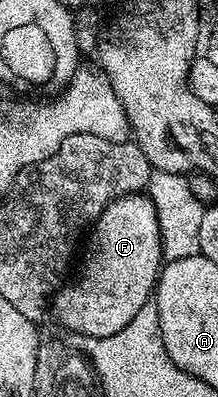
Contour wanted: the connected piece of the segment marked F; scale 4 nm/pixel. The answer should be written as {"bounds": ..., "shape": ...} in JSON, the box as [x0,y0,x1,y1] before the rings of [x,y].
{"bounds":[51,192,163,337],"shape":[[[139,192],[126,193],[125,196],[114,199],[99,215],[99,219],[93,222],[87,245],[88,241],[93,249],[85,253],[81,277],[62,284],[54,293],[51,313],[52,316],[57,316],[57,321],[63,328],[70,329],[77,337],[115,335],[115,331],[123,331],[123,327],[127,327],[127,323],[131,323],[131,319],[139,315],[139,307],[150,304],[157,287],[157,274],[163,266],[159,219],[151,197]]]}

